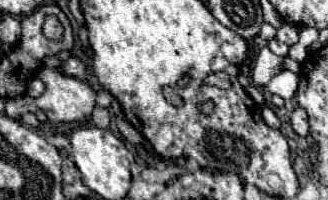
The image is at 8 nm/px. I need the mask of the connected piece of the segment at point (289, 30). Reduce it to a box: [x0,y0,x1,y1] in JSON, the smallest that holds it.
[276,23,300,47]

